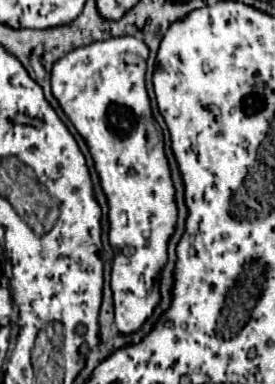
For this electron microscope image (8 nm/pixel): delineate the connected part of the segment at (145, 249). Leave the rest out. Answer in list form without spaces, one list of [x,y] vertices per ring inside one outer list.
[[[124,35],[112,37],[106,41],[94,41],[84,47],[76,47],[58,59],[52,65],[50,83],[52,95],[60,103],[62,111],[68,115],[76,131],[86,141],[90,155],[94,159],[94,169],[100,177],[100,187],[108,199],[108,219],[110,233],[108,241],[114,243],[114,261],[112,261],[112,293],[114,293],[114,309],[116,309],[116,325],[120,333],[138,331],[146,317],[152,313],[156,303],[160,301],[158,283],[154,299],[148,299],[158,277],[158,271],[164,267],[168,255],[166,245],[176,225],[176,205],[174,205],[174,187],[168,171],[168,161],[164,157],[164,139],[158,123],[152,119],[150,101],[144,85],[146,75],[146,59],[148,47],[144,41]]]

